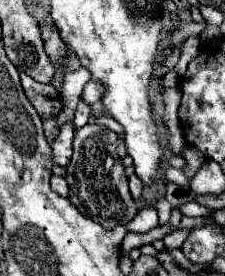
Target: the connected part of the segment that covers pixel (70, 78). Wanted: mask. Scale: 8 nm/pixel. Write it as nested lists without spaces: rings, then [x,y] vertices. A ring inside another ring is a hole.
[[[78,68],[76,72],[70,72],[66,74],[64,78],[64,88],[62,88],[62,102],[64,102],[64,108],[58,116],[58,124],[52,132],[52,136],[48,138],[48,142],[52,144],[54,138],[58,136],[60,128],[64,124],[72,124],[74,120],[74,112],[76,112],[76,106],[78,106],[78,100],[80,100],[80,94],[82,94],[82,88],[84,84],[90,80],[90,72],[86,72],[86,68]]]

